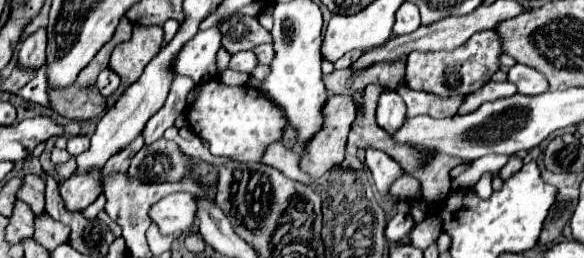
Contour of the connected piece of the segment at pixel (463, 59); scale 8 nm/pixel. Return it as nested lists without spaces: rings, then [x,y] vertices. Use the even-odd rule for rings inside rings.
[[[480,31],[472,35],[468,43],[452,51],[426,51],[426,53],[412,51],[408,55],[408,65],[406,65],[406,85],[410,89],[434,93],[440,97],[468,95],[490,81],[490,77],[500,67],[500,55],[502,55],[502,41],[496,31]]]

